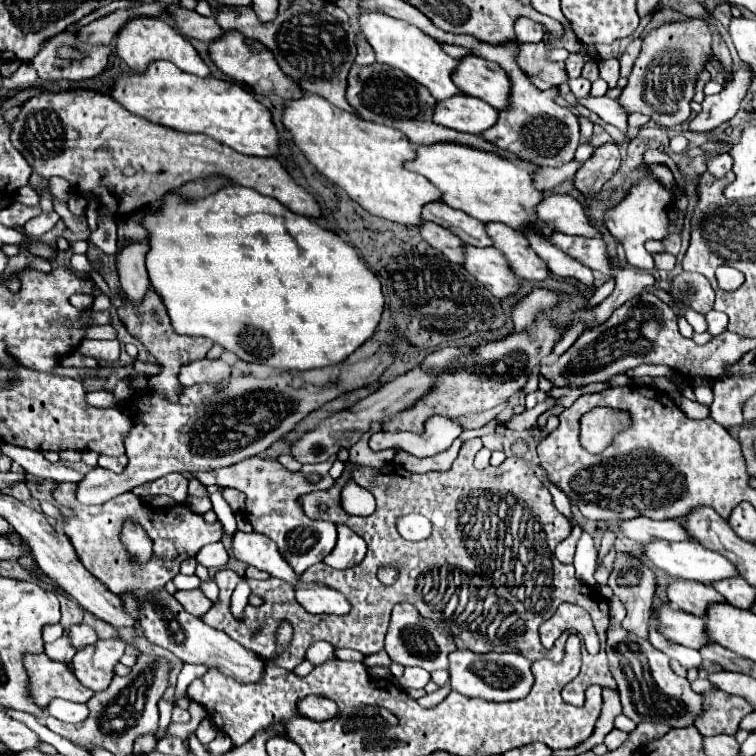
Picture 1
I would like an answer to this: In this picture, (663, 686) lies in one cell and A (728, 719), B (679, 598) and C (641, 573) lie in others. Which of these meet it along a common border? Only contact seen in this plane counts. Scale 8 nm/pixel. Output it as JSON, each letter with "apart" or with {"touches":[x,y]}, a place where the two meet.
{"A":{"touches":[703,707]},"B":"apart","C":{"touches":[631,632]}}

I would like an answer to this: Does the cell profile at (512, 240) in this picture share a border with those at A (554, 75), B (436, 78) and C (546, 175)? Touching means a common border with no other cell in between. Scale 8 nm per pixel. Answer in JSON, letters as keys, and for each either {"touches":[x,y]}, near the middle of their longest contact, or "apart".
{"A":"apart","B":"apart","C":"apart"}

